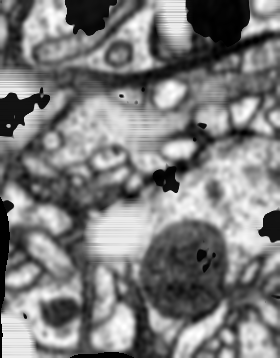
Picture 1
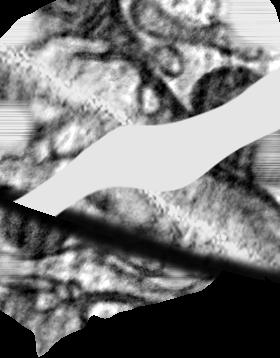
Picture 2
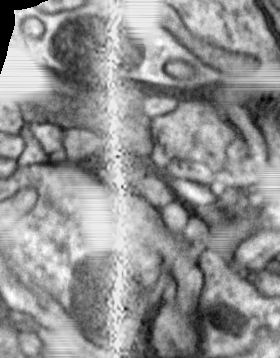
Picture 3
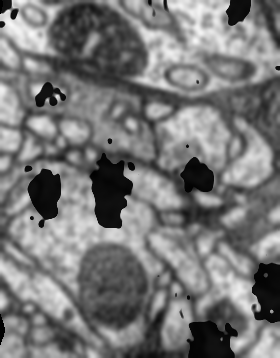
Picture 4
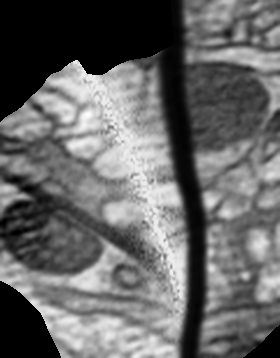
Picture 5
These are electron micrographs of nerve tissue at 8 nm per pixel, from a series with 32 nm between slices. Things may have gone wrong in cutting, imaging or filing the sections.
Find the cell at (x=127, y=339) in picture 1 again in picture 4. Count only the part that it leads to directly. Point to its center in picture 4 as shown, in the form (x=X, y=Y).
(x=177, y=327)

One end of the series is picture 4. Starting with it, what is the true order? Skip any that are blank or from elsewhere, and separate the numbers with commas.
4, 2, 3, 5, 1

